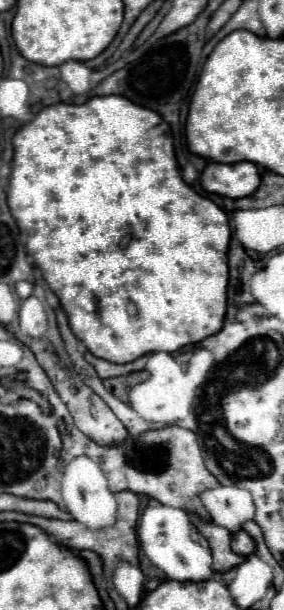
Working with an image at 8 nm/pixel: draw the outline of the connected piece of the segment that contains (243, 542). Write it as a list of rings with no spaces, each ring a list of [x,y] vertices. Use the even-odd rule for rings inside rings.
[[[239,530],[231,536],[231,546],[233,546],[233,552],[237,552],[241,556],[249,556],[255,552],[255,542],[245,530]]]

